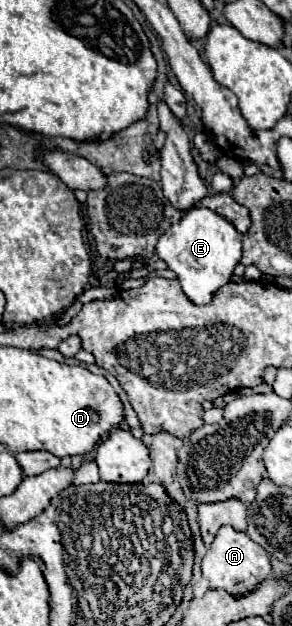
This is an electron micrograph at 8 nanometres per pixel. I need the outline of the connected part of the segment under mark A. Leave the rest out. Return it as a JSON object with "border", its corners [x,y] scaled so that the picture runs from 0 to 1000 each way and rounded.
{"border":[[[771,840],[743,850],[723,875],[709,879],[688,898],[688,911],[695,923],[716,927],[723,942],[771,942],[791,952],[825,955],[880,942],[887,933],[921,923],[928,901],[921,901],[921,885],[880,866],[866,866],[839,850],[805,850],[798,843]]]}

